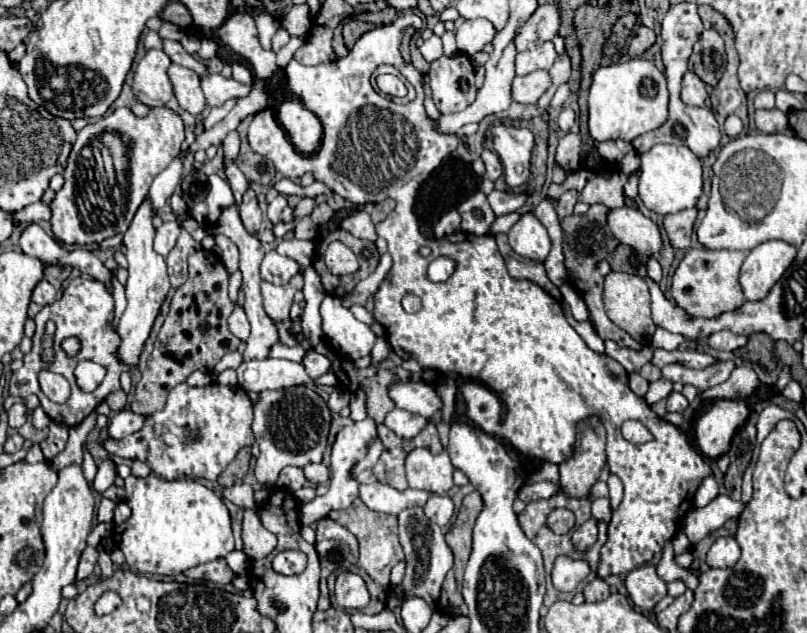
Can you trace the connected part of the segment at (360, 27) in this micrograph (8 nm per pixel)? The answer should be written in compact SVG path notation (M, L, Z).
M349 20L347 24L343 24L343 38L345 38L345 46L351 50L355 40L370 31L373 28L373 24L367 22L361 22L361 20Z

